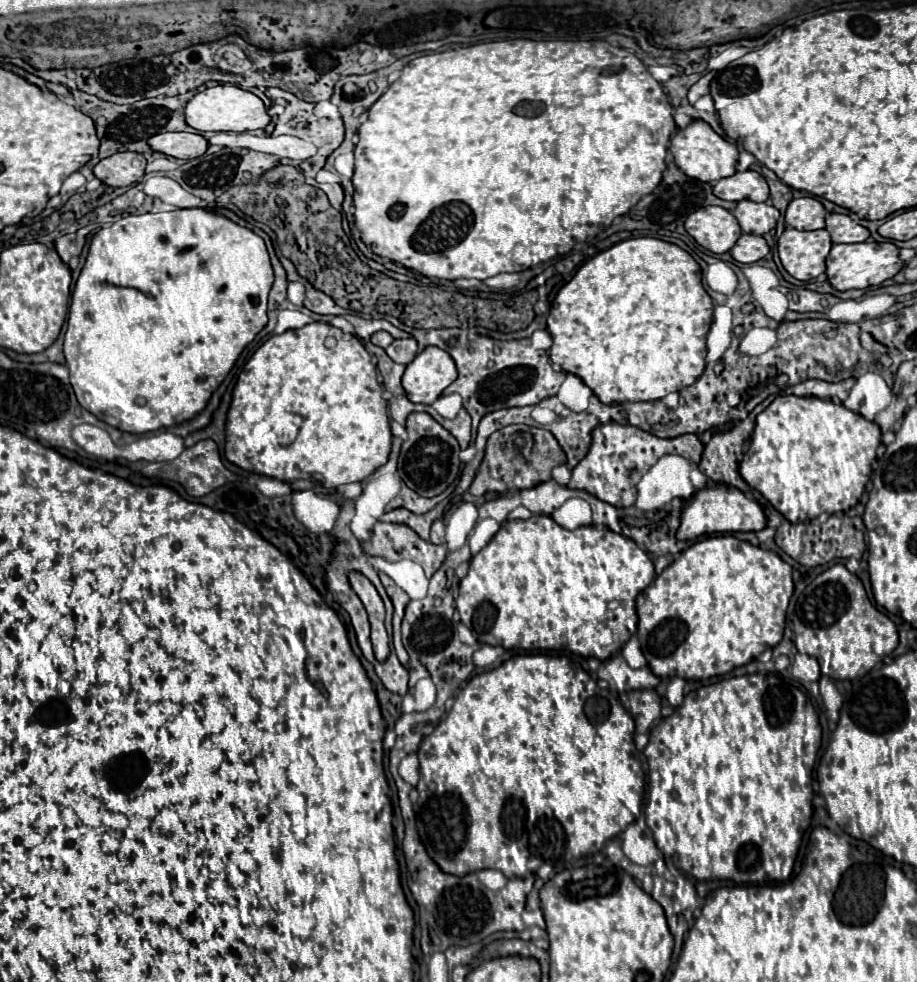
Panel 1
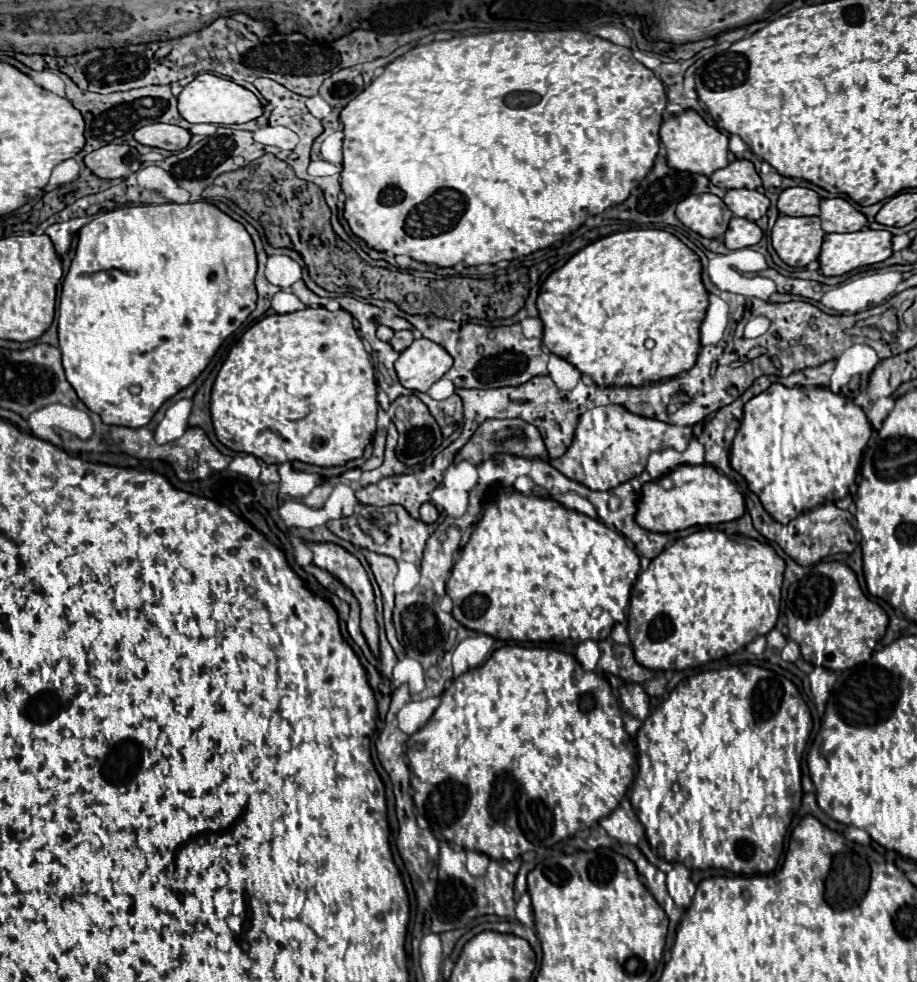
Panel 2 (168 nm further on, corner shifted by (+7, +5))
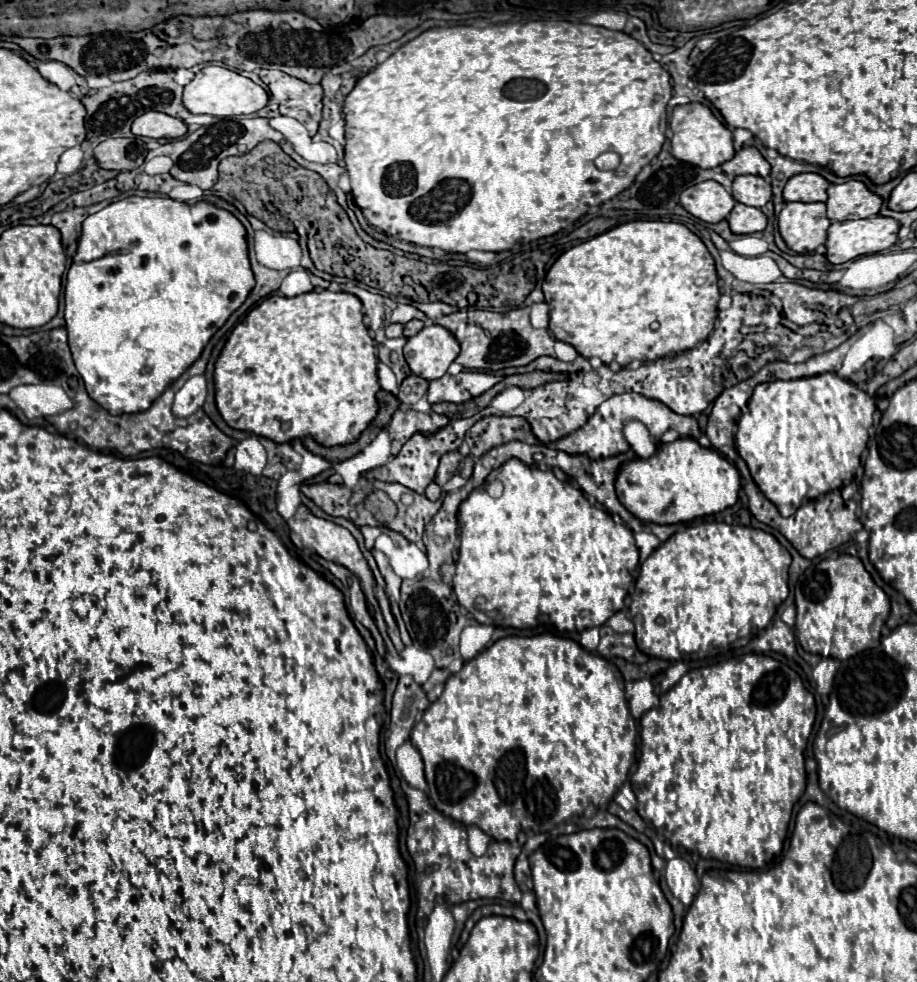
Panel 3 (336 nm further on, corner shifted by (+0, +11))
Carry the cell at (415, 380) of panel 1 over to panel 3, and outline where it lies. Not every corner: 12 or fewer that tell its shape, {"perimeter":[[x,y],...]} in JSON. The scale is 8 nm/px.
{"perimeter":[[440,324],[408,338],[404,358],[424,380],[444,376],[460,346]]}

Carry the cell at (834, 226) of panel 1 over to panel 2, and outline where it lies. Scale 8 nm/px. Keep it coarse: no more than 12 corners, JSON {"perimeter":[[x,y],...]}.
{"perimeter":[[845,198],[821,200],[825,232],[859,232],[867,218]]}

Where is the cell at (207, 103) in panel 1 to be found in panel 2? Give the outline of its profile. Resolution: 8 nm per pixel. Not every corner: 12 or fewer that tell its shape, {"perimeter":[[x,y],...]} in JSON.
{"perimeter":[[205,72],[179,94],[191,124],[233,126],[263,114],[251,90]]}

